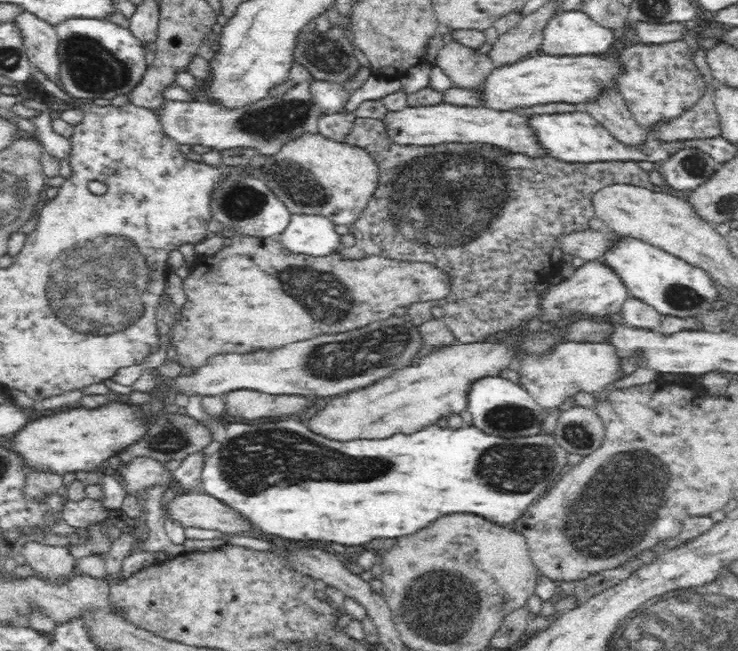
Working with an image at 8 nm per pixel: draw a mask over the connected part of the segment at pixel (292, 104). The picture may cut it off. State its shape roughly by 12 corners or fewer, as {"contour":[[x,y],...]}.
{"contour":[[268,96],[241,110],[164,100],[176,144],[276,154],[318,132],[312,100]]}

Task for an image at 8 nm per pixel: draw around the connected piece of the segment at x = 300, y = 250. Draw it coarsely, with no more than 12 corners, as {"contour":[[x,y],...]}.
{"contour":[[291,213],[276,238],[290,253],[319,257],[342,247],[322,216]]}

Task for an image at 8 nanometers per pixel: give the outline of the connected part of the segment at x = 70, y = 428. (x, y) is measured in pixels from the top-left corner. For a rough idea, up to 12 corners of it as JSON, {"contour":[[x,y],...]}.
{"contour":[[119,402],[36,419],[5,448],[27,471],[100,472],[148,430]]}

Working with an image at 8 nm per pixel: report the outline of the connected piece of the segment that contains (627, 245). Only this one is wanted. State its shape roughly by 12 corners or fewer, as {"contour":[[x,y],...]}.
{"contour":[[637,238],[598,261],[661,315],[721,298],[707,270]]}

